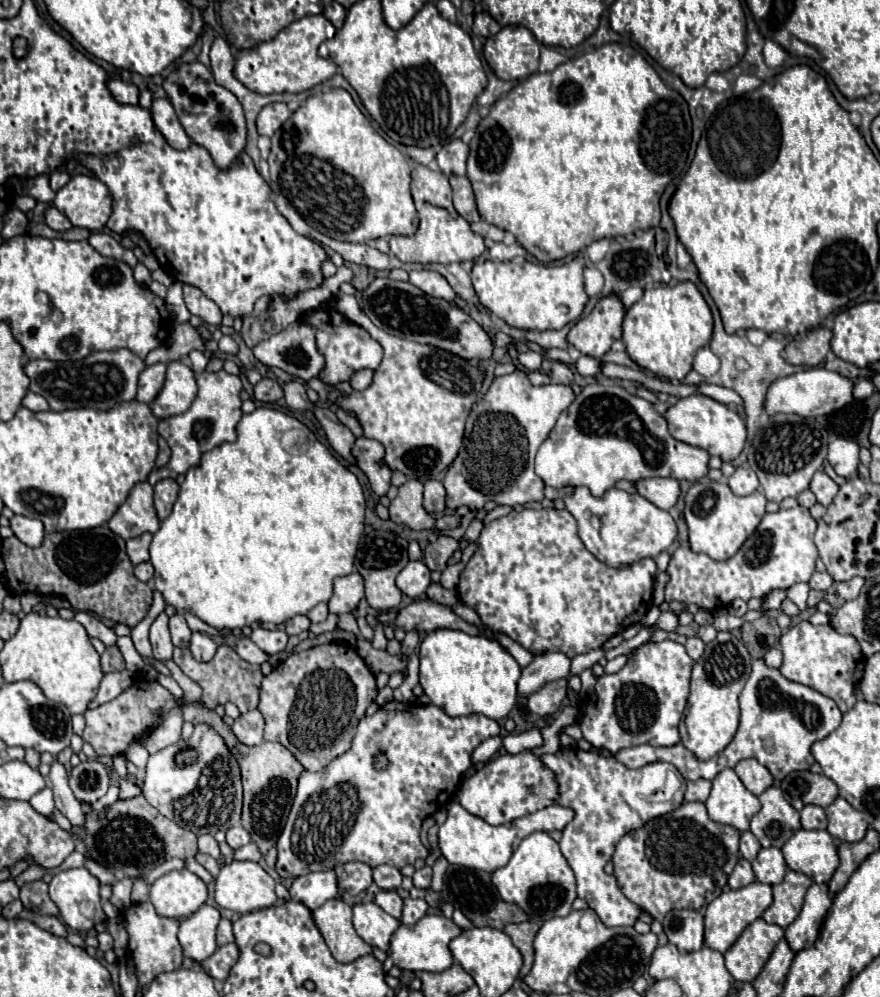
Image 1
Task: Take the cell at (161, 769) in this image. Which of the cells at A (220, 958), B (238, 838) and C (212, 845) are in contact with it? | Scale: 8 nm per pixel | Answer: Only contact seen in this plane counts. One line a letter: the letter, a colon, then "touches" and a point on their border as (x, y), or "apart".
A: apart
B: touches (232, 827)
C: touches (205, 833)

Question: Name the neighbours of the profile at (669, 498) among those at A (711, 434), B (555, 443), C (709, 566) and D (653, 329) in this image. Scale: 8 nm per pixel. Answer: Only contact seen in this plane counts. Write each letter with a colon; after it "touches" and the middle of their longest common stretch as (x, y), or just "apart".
A: apart
B: touches (661, 477)
C: apart
D: apart

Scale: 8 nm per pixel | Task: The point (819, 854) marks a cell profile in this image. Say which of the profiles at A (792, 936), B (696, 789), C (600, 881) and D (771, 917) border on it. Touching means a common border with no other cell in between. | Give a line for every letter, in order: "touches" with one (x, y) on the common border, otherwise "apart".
A: touches (819, 884)
B: apart
C: apart
D: touches (801, 873)

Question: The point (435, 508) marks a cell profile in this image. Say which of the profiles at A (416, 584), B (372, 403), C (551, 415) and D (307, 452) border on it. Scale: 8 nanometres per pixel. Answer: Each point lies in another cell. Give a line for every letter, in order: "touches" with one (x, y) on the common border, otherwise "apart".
A: apart
B: touches (431, 478)
C: touches (445, 494)
D: apart

